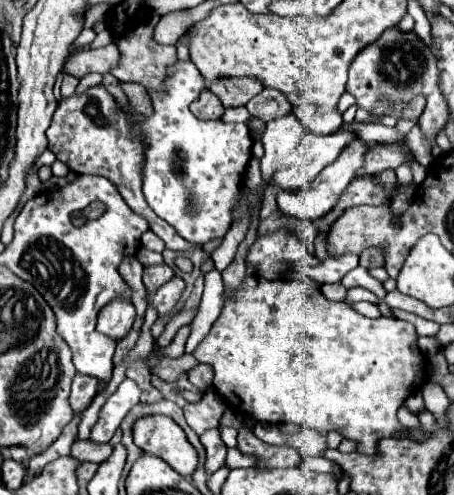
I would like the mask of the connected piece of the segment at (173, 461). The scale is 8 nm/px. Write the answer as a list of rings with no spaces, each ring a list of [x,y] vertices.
[[[147,415],[137,419],[133,423],[133,441],[145,453],[161,457],[183,477],[191,477],[197,467],[197,451],[171,417]]]

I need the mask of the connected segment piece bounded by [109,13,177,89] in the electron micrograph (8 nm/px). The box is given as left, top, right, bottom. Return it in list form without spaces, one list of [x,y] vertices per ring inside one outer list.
[[[153,13],[151,19],[147,19],[147,23],[141,23],[131,35],[125,35],[123,39],[117,41],[117,49],[119,49],[119,63],[115,67],[109,69],[109,73],[113,77],[117,77],[119,81],[133,81],[143,85],[145,89],[151,87],[161,87],[163,85],[163,71],[167,71],[167,67],[171,67],[171,63],[175,63],[177,53],[173,45],[159,45],[153,39],[153,29],[159,21],[159,15]]]

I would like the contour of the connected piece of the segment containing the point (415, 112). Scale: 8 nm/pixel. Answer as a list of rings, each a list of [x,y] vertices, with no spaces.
[[[417,95],[417,97],[413,97],[413,99],[409,101],[409,105],[405,107],[403,117],[405,117],[405,119],[417,119],[417,117],[423,113],[423,109],[425,109],[425,99],[423,99],[423,95]]]

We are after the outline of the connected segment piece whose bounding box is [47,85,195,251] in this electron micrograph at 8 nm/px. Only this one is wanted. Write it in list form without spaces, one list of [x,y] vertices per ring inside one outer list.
[[[97,85],[89,89],[85,95],[73,95],[69,99],[61,99],[51,127],[47,129],[49,149],[55,153],[59,161],[63,161],[73,173],[89,173],[89,175],[101,175],[115,183],[125,203],[147,219],[149,229],[165,241],[165,245],[173,251],[191,251],[191,243],[185,239],[179,239],[175,235],[175,229],[169,223],[163,223],[155,212],[145,203],[141,183],[139,183],[139,165],[143,163],[143,151],[139,151],[139,143],[131,143],[127,139],[127,123],[123,123],[123,111],[119,111],[117,103],[103,91],[103,85]]]

